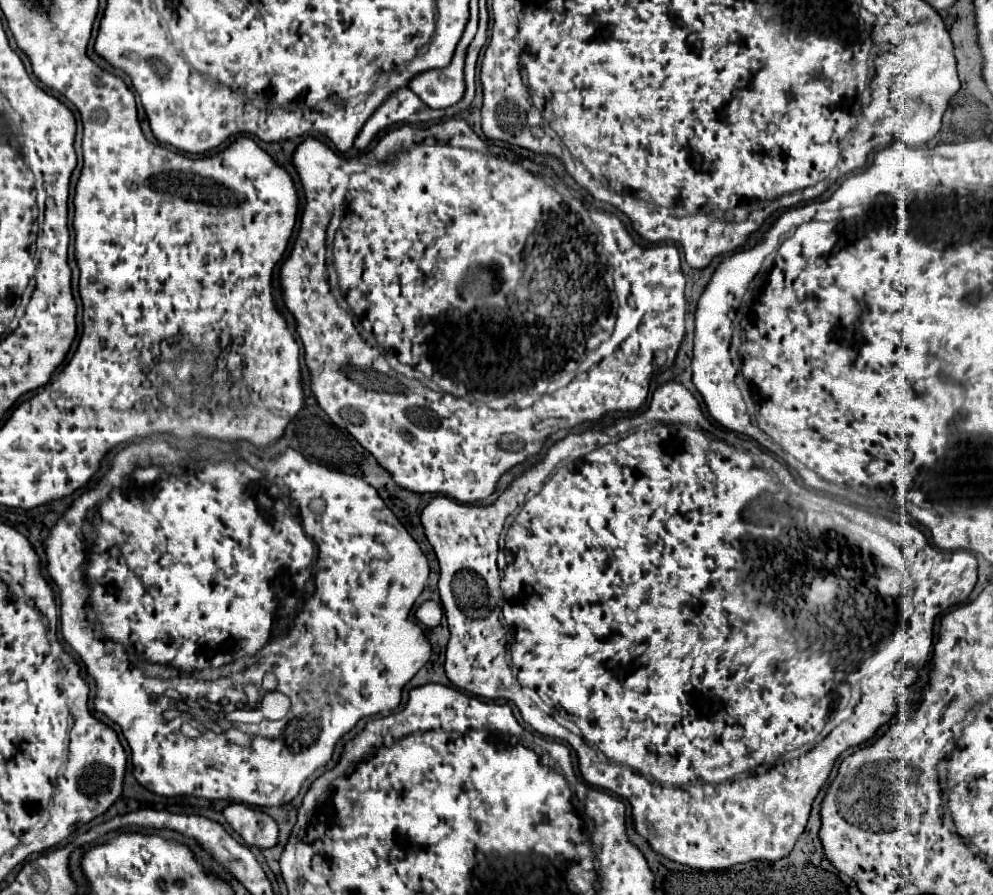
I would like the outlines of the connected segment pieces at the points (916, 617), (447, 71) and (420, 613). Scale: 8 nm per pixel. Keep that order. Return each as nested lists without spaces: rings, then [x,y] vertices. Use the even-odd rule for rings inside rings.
[[[672,381],[672,383],[664,383],[664,385],[660,385],[660,387],[658,387],[658,389],[656,389],[656,391],[654,391],[654,393],[658,393],[658,395],[656,395],[656,397],[654,397],[654,399],[652,399],[652,403],[650,403],[650,409],[648,409],[648,410],[646,410],[646,411],[645,411],[645,412],[643,412],[643,413],[640,413],[640,414],[638,414],[638,415],[641,415],[641,417],[642,417],[642,418],[628,418],[628,417],[625,417],[625,418],[620,418],[620,419],[618,419],[618,420],[617,420],[617,421],[616,421],[616,423],[615,423],[615,424],[614,424],[614,425],[615,425],[615,426],[611,426],[611,427],[608,427],[608,428],[607,428],[607,429],[606,429],[606,430],[607,430],[607,431],[598,431],[598,430],[595,430],[595,429],[591,429],[591,430],[589,430],[589,431],[586,431],[586,432],[584,432],[584,433],[581,433],[581,434],[576,434],[576,433],[570,433],[570,434],[568,434],[568,435],[567,435],[567,436],[566,436],[566,437],[565,437],[565,438],[564,438],[564,439],[562,439],[562,441],[558,441],[558,443],[556,443],[556,445],[552,445],[552,447],[550,447],[550,451],[548,451],[548,455],[546,455],[546,459],[544,459],[544,461],[542,461],[542,463],[538,463],[538,465],[536,465],[536,467],[532,467],[532,469],[530,469],[530,471],[526,471],[526,473],[524,473],[524,475],[522,475],[522,477],[518,477],[518,479],[516,479],[516,481],[514,481],[514,483],[512,483],[512,487],[510,487],[510,489],[508,489],[508,491],[506,491],[506,493],[502,493],[502,495],[500,495],[500,497],[498,497],[498,501],[496,501],[496,503],[494,503],[494,505],[460,505],[460,503],[456,503],[456,501],[454,501],[454,499],[448,499],[448,497],[434,497],[434,499],[432,499],[432,501],[430,501],[430,503],[428,503],[428,505],[426,505],[426,507],[424,507],[424,509],[422,509],[422,525],[424,525],[424,531],[426,531],[426,537],[428,537],[428,541],[430,541],[430,545],[432,545],[432,547],[434,547],[434,551],[436,551],[436,557],[438,557],[438,563],[440,563],[440,581],[438,581],[438,589],[440,589],[440,597],[442,597],[442,605],[444,605],[444,609],[446,609],[446,619],[448,619],[448,625],[450,625],[450,641],[448,641],[448,647],[446,647],[446,663],[444,663],[444,667],[446,667],[446,677],[448,677],[448,679],[450,679],[450,681],[452,681],[452,683],[454,683],[454,685],[456,685],[456,687],[458,687],[458,689],[462,689],[462,691],[468,691],[468,693],[472,693],[472,695],[478,695],[478,697],[484,697],[484,699],[490,699],[490,701],[512,701],[512,703],[514,703],[514,705],[516,705],[516,707],[518,707],[518,709],[520,709],[520,713],[522,713],[522,719],[524,719],[524,721],[526,721],[526,723],[528,723],[528,725],[532,725],[532,727],[534,727],[534,729],[536,729],[536,731],[538,731],[538,733],[542,733],[542,735],[546,735],[546,737],[552,737],[552,739],[558,739],[558,741],[564,741],[564,743],[568,743],[568,745],[570,745],[570,747],[572,747],[572,749],[574,749],[574,751],[576,751],[576,755],[578,755],[578,767],[580,767],[580,773],[582,773],[582,777],[584,777],[584,781],[586,781],[586,783],[590,783],[590,785],[594,785],[594,787],[602,787],[602,789],[608,789],[608,791],[612,791],[612,793],[616,793],[616,795],[620,795],[620,797],[624,797],[624,799],[628,799],[628,803],[630,803],[630,805],[632,805],[632,821],[634,821],[634,829],[636,829],[636,831],[638,831],[638,835],[642,835],[642,837],[644,837],[644,839],[646,839],[646,841],[648,841],[648,845],[650,845],[650,847],[652,847],[652,849],[654,849],[654,851],[656,851],[656,853],[658,853],[658,855],[664,855],[664,857],[668,857],[668,859],[672,859],[672,861],[678,861],[678,863],[684,863],[684,865],[690,865],[690,867],[694,867],[694,869],[726,869],[726,867],[732,867],[732,865],[736,865],[736,863],[744,863],[744,861],[752,861],[752,859],[768,859],[768,861],[778,861],[778,859],[780,859],[780,857],[786,857],[786,855],[788,855],[788,853],[790,853],[790,851],[792,851],[792,847],[794,847],[794,843],[796,843],[796,839],[798,839],[798,837],[800,837],[800,833],[802,833],[802,831],[804,831],[804,827],[806,827],[806,821],[808,821],[808,815],[810,815],[810,811],[812,811],[812,803],[814,803],[814,799],[818,799],[818,793],[820,793],[820,791],[822,791],[822,789],[824,789],[824,787],[826,787],[826,793],[827,793],[827,790],[828,790],[828,787],[829,787],[829,785],[830,785],[830,783],[832,783],[832,782],[833,782],[833,780],[834,780],[834,779],[835,779],[835,777],[836,777],[836,775],[837,775],[837,773],[838,773],[838,768],[839,768],[839,765],[840,765],[840,764],[841,764],[841,762],[842,762],[842,759],[844,759],[844,758],[846,758],[846,757],[847,757],[847,756],[849,756],[849,755],[850,755],[850,754],[852,754],[852,753],[853,753],[853,752],[854,752],[854,751],[856,751],[856,750],[857,750],[857,749],[858,749],[858,748],[859,748],[859,746],[856,746],[856,745],[860,745],[860,743],[866,743],[866,741],[868,741],[868,739],[872,739],[872,737],[874,737],[874,738],[873,738],[873,742],[874,742],[874,741],[875,741],[875,740],[876,740],[876,739],[877,739],[877,738],[875,738],[875,737],[879,737],[879,736],[881,736],[881,735],[883,735],[883,734],[884,734],[884,733],[886,733],[886,732],[887,732],[887,730],[888,730],[888,729],[889,729],[889,727],[890,727],[890,725],[891,725],[891,724],[892,724],[892,723],[893,723],[893,721],[894,721],[894,718],[893,718],[893,719],[892,719],[892,717],[894,717],[894,715],[896,715],[896,713],[900,713],[900,711],[901,711],[901,715],[903,715],[903,719],[905,719],[905,721],[907,721],[907,720],[906,720],[906,719],[907,719],[907,718],[906,718],[906,712],[905,712],[905,708],[904,708],[904,707],[903,707],[903,706],[902,706],[902,697],[900,697],[900,693],[902,693],[902,687],[908,687],[908,685],[914,685],[914,683],[916,683],[916,681],[918,681],[918,673],[920,673],[920,669],[924,669],[924,665],[926,665],[926,661],[928,661],[928,655],[930,655],[930,643],[932,643],[932,625],[934,625],[934,619],[936,619],[936,617],[938,617],[938,615],[940,615],[940,613],[944,613],[944,611],[946,611],[946,609],[950,609],[950,607],[952,607],[952,605],[958,605],[958,603],[964,603],[964,601],[966,601],[966,599],[968,599],[968,595],[970,595],[970,593],[972,593],[972,589],[974,589],[974,585],[976,585],[976,557],[974,557],[974,555],[972,555],[972,553],[970,553],[970,551],[940,551],[940,549],[934,549],[934,547],[930,547],[930,545],[928,545],[928,541],[926,541],[926,537],[924,537],[924,533],[920,533],[920,531],[918,531],[918,529],[916,529],[916,527],[915,527],[915,526],[914,526],[914,525],[911,525],[911,524],[912,524],[912,523],[911,523],[911,522],[906,522],[906,523],[905,523],[905,522],[902,522],[902,523],[896,523],[896,522],[893,522],[893,521],[890,521],[890,520],[888,520],[888,519],[887,519],[887,518],[885,518],[885,517],[883,517],[883,516],[881,516],[881,515],[878,515],[878,514],[875,514],[875,513],[872,513],[872,512],[870,512],[870,511],[868,511],[868,510],[867,510],[867,508],[863,508],[863,507],[861,507],[861,506],[860,506],[860,507],[858,507],[858,506],[857,506],[857,505],[854,505],[854,504],[851,504],[851,503],[849,503],[849,502],[846,502],[846,501],[843,501],[843,500],[842,500],[842,499],[838,499],[838,498],[835,498],[835,497],[832,497],[832,496],[830,496],[830,495],[828,495],[828,494],[826,494],[826,493],[824,493],[824,492],[821,492],[821,491],[819,491],[819,490],[818,490],[818,491],[817,491],[817,490],[813,490],[813,489],[811,489],[811,488],[809,488],[809,487],[807,487],[807,486],[806,486],[806,485],[805,485],[805,484],[804,484],[804,482],[803,482],[803,480],[802,480],[802,478],[801,478],[801,477],[800,477],[800,476],[799,476],[799,475],[798,475],[798,474],[797,474],[797,473],[796,473],[796,472],[795,472],[795,471],[792,471],[792,470],[790,470],[790,469],[789,469],[789,468],[788,468],[788,467],[787,467],[787,465],[786,465],[786,464],[785,464],[785,463],[784,463],[784,464],[782,464],[782,463],[781,463],[781,462],[779,462],[779,461],[778,461],[778,460],[777,460],[777,459],[776,459],[776,463],[780,463],[780,465],[782,465],[782,467],[784,467],[784,469],[786,469],[786,471],[788,471],[788,473],[790,473],[790,475],[792,475],[792,479],[794,479],[794,483],[796,483],[796,493],[792,493],[792,491],[790,491],[790,489],[788,489],[788,483],[784,483],[784,475],[782,475],[782,471],[780,471],[780,473],[776,473],[776,471],[774,471],[774,469],[772,469],[772,467],[770,467],[770,465],[759,465],[759,464],[756,464],[756,463],[754,463],[754,459],[752,459],[752,455],[750,455],[750,453],[748,453],[748,451],[744,451],[744,449],[740,449],[740,447],[736,447],[736,445],[730,445],[730,443],[726,443],[726,441],[720,441],[720,439],[718,439],[718,437],[720,437],[720,429],[718,429],[718,427],[714,427],[714,425],[712,425],[712,423],[710,423],[710,421],[708,421],[708,419],[706,419],[706,417],[704,417],[704,415],[702,415],[702,409],[700,409],[700,405],[698,405],[698,401],[696,401],[696,399],[694,399],[694,397],[692,397],[692,393],[690,393],[690,391],[688,391],[688,389],[686,389],[686,387],[684,387],[684,385],[680,385],[680,383],[674,383],[674,381]],[[644,420],[645,420],[645,422],[646,422],[646,421],[658,421],[658,423],[680,423],[680,425],[688,425],[688,427],[694,427],[694,429],[702,429],[702,431],[694,431],[694,429],[688,429],[688,439],[686,439],[686,441],[684,441],[684,439],[682,439],[682,441],[680,441],[680,439],[676,439],[676,437],[660,437],[660,435],[656,435],[656,431],[652,431],[652,429],[650,429],[650,431],[636,431],[636,433],[632,433],[632,435],[628,435],[628,437],[626,437],[626,439],[620,439],[620,437],[621,437],[621,435],[620,435],[620,431],[622,431],[622,430],[629,430],[629,429],[628,429],[628,427],[632,427],[632,425],[634,425],[634,427],[636,427],[636,425],[639,425],[639,424],[640,424],[640,423],[642,423],[642,422],[644,422]],[[518,495],[522,495],[522,497],[530,497],[530,495],[532,495],[532,497],[530,497],[530,499],[528,499],[528,503],[526,503],[526,505],[524,505],[524,509],[522,509],[522,511],[520,511],[520,515],[518,515],[518,517],[516,517],[516,521],[514,521],[514,523],[512,523],[512,527],[510,527],[510,529],[508,529],[508,533],[506,533],[506,548],[505,548],[505,550],[504,550],[504,553],[505,553],[505,560],[506,560],[506,571],[504,571],[504,577],[503,577],[503,579],[502,579],[502,580],[501,580],[501,583],[500,583],[500,577],[501,577],[501,571],[498,571],[498,568],[499,568],[499,567],[498,567],[498,565],[496,565],[496,559],[498,559],[498,537],[500,537],[500,533],[502,533],[502,527],[504,527],[504,523],[506,523],[506,519],[508,519],[508,517],[510,517],[510,515],[512,515],[512,513],[514,513],[514,511],[516,511],[516,507],[518,507]],[[913,584],[914,584],[914,587],[913,587],[913,586],[912,586],[912,588],[914,588],[914,589],[912,589],[912,590],[913,590],[913,593],[912,593],[912,596],[908,596],[908,594],[907,594],[907,591],[908,591],[908,588],[909,588],[909,587],[910,587],[910,586],[911,586],[911,585],[913,585]],[[500,587],[501,587],[501,589],[502,589],[502,591],[503,591],[503,595],[504,595],[504,599],[506,599],[506,603],[504,603],[504,606],[503,606],[503,608],[502,608],[502,614],[503,614],[503,617],[504,617],[504,620],[505,620],[505,621],[506,621],[506,622],[505,622],[505,624],[507,624],[507,625],[508,625],[508,626],[507,626],[507,632],[506,632],[506,629],[504,629],[504,627],[502,627],[502,623],[501,623],[501,619],[500,619],[500,618],[498,618],[498,617],[500,617],[500,603],[498,603],[498,601],[500,601]],[[906,602],[910,602],[910,604],[912,604],[912,605],[914,605],[914,615],[912,615],[912,617],[910,617],[910,625],[909,625],[909,622],[908,622],[908,620],[904,620],[904,619],[902,619],[902,615],[900,615],[900,604],[904,604],[904,603],[906,603]],[[852,691],[858,691],[858,695],[860,695],[860,697],[858,697],[858,701],[854,701],[854,703],[852,703]]]
[[[472,13],[466,23],[464,35],[460,37],[460,43],[456,45],[452,63],[444,69],[424,71],[424,73],[412,77],[412,81],[408,83],[408,87],[428,107],[444,109],[462,99],[462,95],[464,95],[464,55],[476,33],[476,27],[478,27],[478,15]]]
[[[424,601],[416,609],[416,619],[426,627],[436,627],[442,621],[442,607],[436,601]]]

